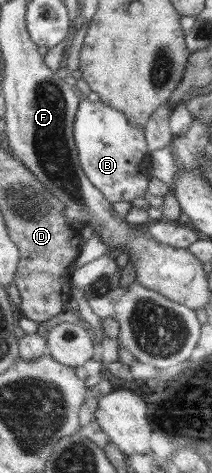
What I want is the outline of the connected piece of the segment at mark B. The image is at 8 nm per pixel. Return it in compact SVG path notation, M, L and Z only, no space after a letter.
M82 98L74 119L74 140L81 169L107 201L111 204L131 202L144 197L151 179L151 160L143 127L129 123L124 113L101 101L91 102Z

